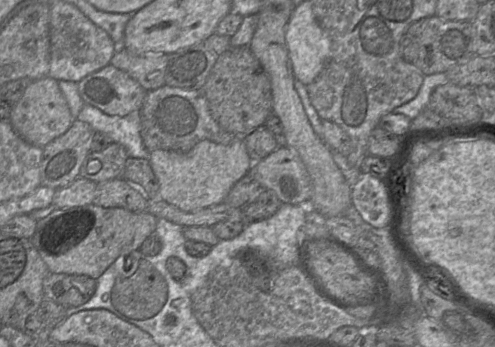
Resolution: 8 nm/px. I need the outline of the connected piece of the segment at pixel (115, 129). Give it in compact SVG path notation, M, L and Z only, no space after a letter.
M85 103L77 119L88 123L94 132L104 133L112 142L122 145L130 158L149 158L150 152L140 135L140 110L125 117L111 116Z

